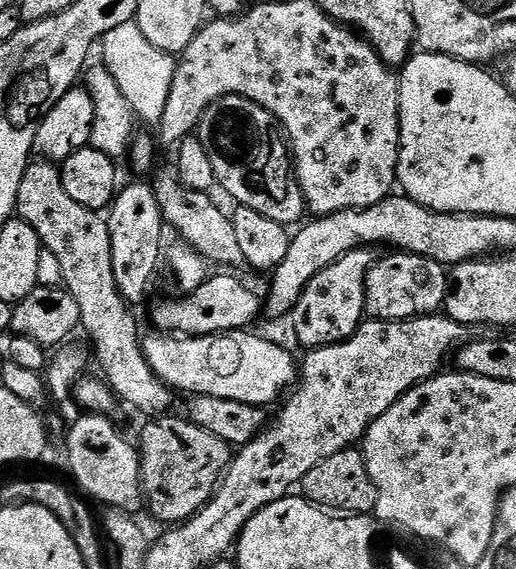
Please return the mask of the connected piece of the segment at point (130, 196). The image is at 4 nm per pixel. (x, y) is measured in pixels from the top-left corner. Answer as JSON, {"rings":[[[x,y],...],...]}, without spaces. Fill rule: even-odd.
{"rings":[[[136,180],[133,186],[128,186],[117,193],[110,209],[106,214],[106,221],[110,228],[110,260],[114,260],[114,280],[118,284],[118,292],[130,304],[137,304],[148,294],[148,289],[152,286],[152,277],[156,274],[156,269],[160,266],[160,241],[164,238],[166,223],[162,216],[162,208],[158,204],[158,196],[147,181]]]}

